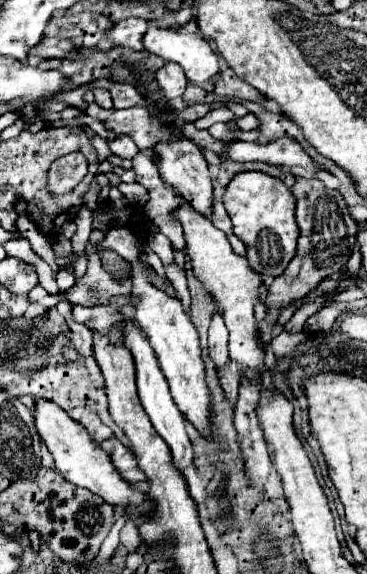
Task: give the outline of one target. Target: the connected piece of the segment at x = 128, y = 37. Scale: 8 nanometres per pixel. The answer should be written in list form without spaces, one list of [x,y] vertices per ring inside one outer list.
[[[125,19],[117,23],[117,27],[113,27],[113,31],[107,33],[107,37],[115,39],[117,45],[143,51],[143,35],[147,27],[149,27],[147,19]]]

